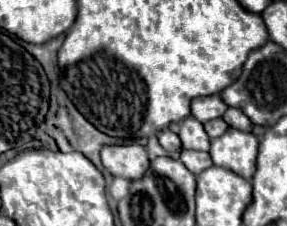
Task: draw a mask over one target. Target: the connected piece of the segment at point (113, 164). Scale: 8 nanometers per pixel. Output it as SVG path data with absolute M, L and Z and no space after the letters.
M106 144L100 150L102 164L112 176L122 176L126 180L142 178L148 172L150 160L148 152L140 144Z

